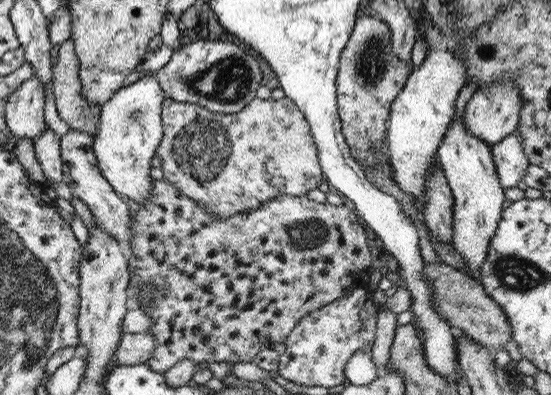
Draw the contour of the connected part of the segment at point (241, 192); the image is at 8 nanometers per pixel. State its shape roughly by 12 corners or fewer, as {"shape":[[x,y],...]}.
{"shape":[[286,96],[163,98],[163,180],[217,218],[322,182]]}

